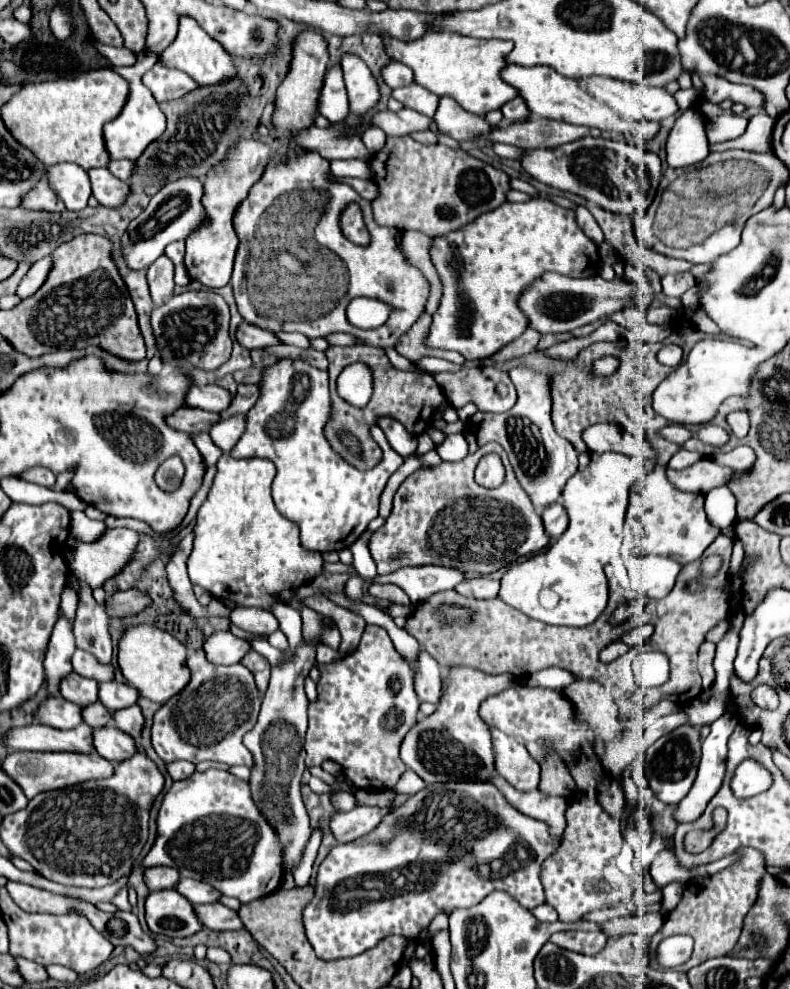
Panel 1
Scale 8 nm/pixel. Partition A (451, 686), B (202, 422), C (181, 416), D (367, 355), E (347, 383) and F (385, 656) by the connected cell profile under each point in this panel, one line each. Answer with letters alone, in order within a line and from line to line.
A
B C
D
E
F

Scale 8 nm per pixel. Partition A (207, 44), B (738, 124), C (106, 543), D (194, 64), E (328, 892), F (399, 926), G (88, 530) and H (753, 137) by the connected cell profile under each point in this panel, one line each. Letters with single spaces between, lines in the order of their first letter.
A D
B
C
E F
G
H

